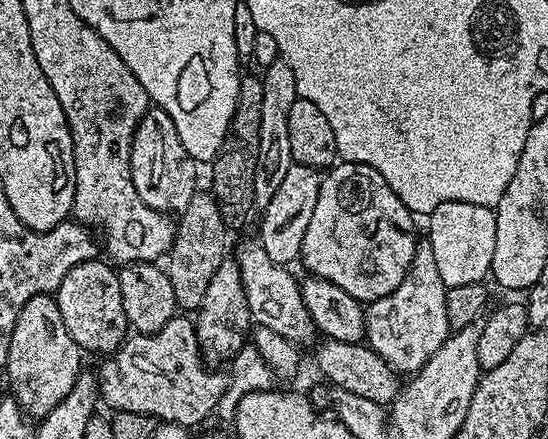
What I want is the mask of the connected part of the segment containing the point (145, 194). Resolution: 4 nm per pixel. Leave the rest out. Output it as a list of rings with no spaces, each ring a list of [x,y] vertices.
[[[153,105],[144,113],[142,120],[138,120],[130,148],[130,176],[134,180],[134,188],[137,189],[138,196],[142,198],[144,204],[160,213],[179,215],[180,211],[186,208],[186,204],[190,204],[190,196],[198,192],[196,169],[198,163],[190,156],[190,152],[186,152],[186,148],[182,148],[182,139],[178,137],[178,128],[174,128],[174,120],[166,116],[161,106]]]

